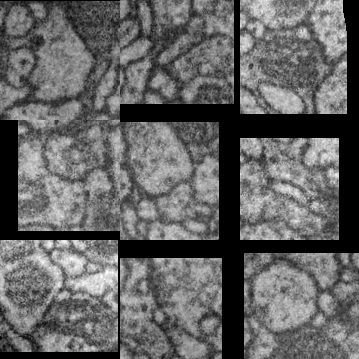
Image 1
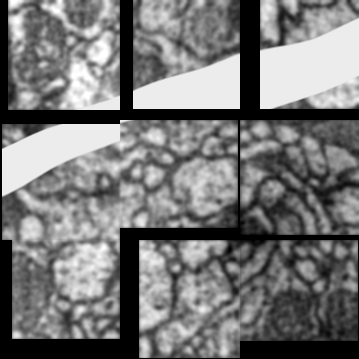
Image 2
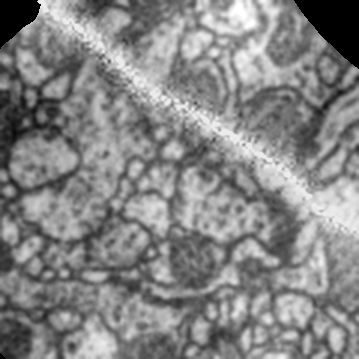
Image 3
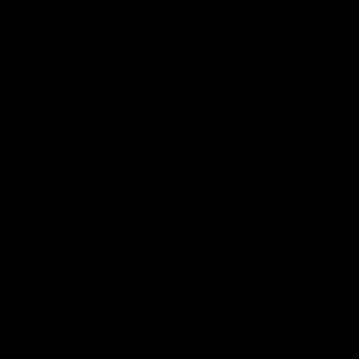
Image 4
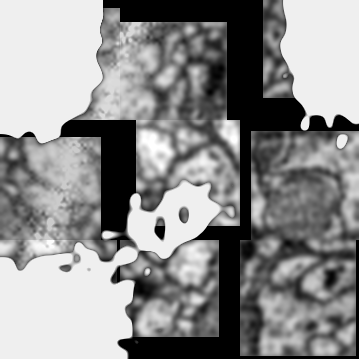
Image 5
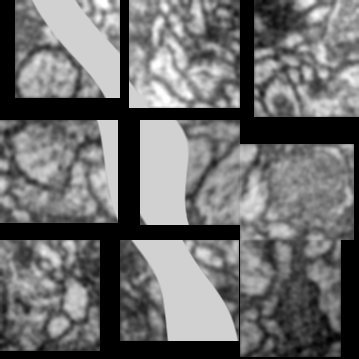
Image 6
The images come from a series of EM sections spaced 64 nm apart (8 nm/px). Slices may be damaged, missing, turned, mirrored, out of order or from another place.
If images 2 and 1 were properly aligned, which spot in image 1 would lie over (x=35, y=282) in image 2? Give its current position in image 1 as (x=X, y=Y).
(x=295, y=349)

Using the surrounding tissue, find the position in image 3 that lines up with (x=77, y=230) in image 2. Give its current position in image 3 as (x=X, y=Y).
(x=95, y=116)

